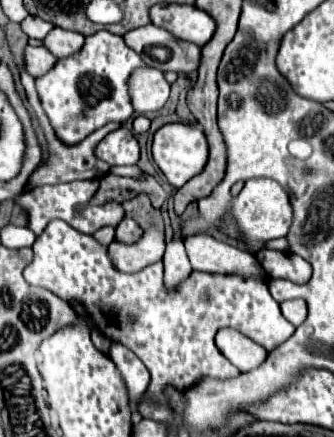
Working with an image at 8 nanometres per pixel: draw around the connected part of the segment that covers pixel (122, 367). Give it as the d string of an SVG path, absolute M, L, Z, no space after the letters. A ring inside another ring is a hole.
M112 344L108 356L116 364L116 368L126 384L128 398L130 398L130 410L138 412L138 402L140 402L140 398L146 392L148 382L150 382L146 366L142 366L142 362L136 358L134 352L126 350L120 344Z

